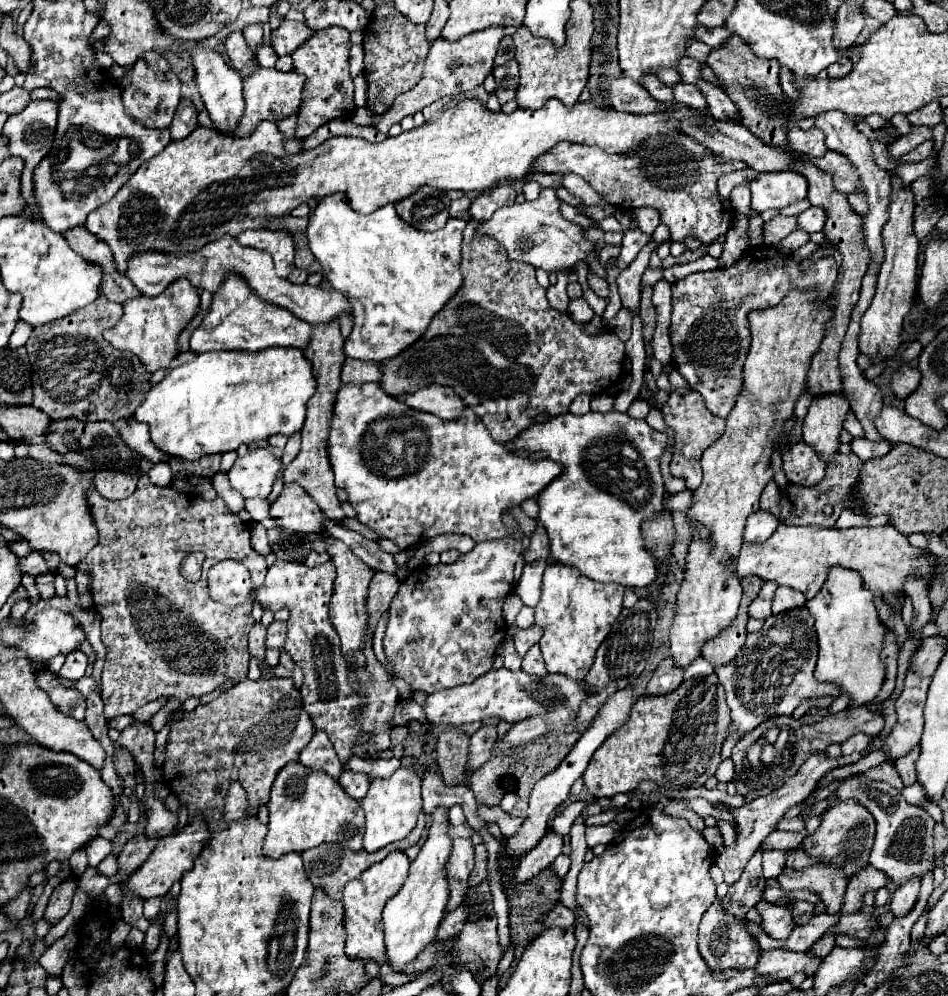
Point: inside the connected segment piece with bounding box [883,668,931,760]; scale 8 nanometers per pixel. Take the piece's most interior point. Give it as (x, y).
(909, 706)

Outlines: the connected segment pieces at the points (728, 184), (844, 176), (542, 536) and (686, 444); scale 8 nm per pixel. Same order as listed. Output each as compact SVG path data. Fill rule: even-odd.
M745 168L745 170L739 170L739 172L731 172L731 174L723 174L717 182L717 188L719 188L719 194L723 198L729 198L731 190L741 184L745 178L755 178L755 172L751 168Z
M827 152L823 158L811 158L813 164L817 164L819 168L823 168L825 172L829 172L833 176L835 188L839 192L863 192L863 184L859 184L859 174L855 172L855 166L837 152Z
M537 528L533 532L531 546L523 556L525 556L525 562L533 562L533 560L539 560L539 558L549 558L549 540L547 540L547 530L545 528Z
M681 388L681 390L671 392L669 402L663 404L663 418L665 418L665 424L671 426L675 432L675 450L673 450L673 460L669 464L671 474L675 478L683 478L687 488L695 490L701 484L699 460L701 460L705 448L709 448L715 440L719 440L719 436L723 436L725 420L711 414L705 406L703 396L691 388Z

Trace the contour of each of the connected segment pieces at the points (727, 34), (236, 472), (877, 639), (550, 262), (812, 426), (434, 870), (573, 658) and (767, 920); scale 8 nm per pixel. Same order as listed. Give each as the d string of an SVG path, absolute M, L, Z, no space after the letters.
M699 26L695 30L695 34L697 34L697 40L705 42L711 48L723 46L725 40L729 40L733 36L733 32L727 26L721 26L721 28L705 28L705 26Z
M257 448L239 456L233 468L227 472L231 486L245 498L269 496L273 480L281 470L281 460L275 458L267 448Z
M831 568L827 582L819 590L819 594L807 602L807 608L815 616L819 638L815 678L819 682L831 682L839 686L841 694L847 694L851 698L849 708L873 702L885 682L885 664L881 660L885 626L879 620L873 592L863 588L863 580L857 572Z
M543 188L539 198L533 202L499 208L499 212L495 212L491 220L481 222L477 232L479 236L487 234L499 240L509 252L511 260L527 262L533 268L541 268L545 272L559 272L559 270L571 272L577 268L577 264L587 264L589 256L597 256L597 246L585 240L581 226L561 216L559 206L561 202L555 196L555 190Z
M843 394L819 396L811 402L803 424L803 440L815 448L825 464L839 450L839 436L849 412L849 402Z
M439 806L431 814L431 826L429 836L419 850L417 858L411 862L409 876L403 882L401 890L391 898L383 908L383 924L385 924L385 946L389 964L395 970L401 970L409 962L417 958L417 954L427 948L435 936L437 928L441 924L447 900L449 900L449 886L445 876L445 864L451 856L451 838L449 838L449 816L447 808Z
M549 564L543 574L543 592L535 608L535 624L545 630L539 646L551 674L563 674L571 680L583 680L595 660L595 652L607 638L611 624L623 610L621 584L601 584L583 576L577 568Z
M761 900L757 904L757 912L761 914L761 928L771 938L777 938L777 940L789 938L789 934L793 930L793 916L791 916L789 908L775 906L775 904Z

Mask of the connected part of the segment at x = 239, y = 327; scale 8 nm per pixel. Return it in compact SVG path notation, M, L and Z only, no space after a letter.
M229 274L221 284L219 292L213 296L211 310L205 316L203 324L191 336L191 350L197 354L213 350L243 350L243 352L261 352L273 346L293 346L307 348L311 338L311 326L291 312L277 308L251 294L251 288L241 276Z

